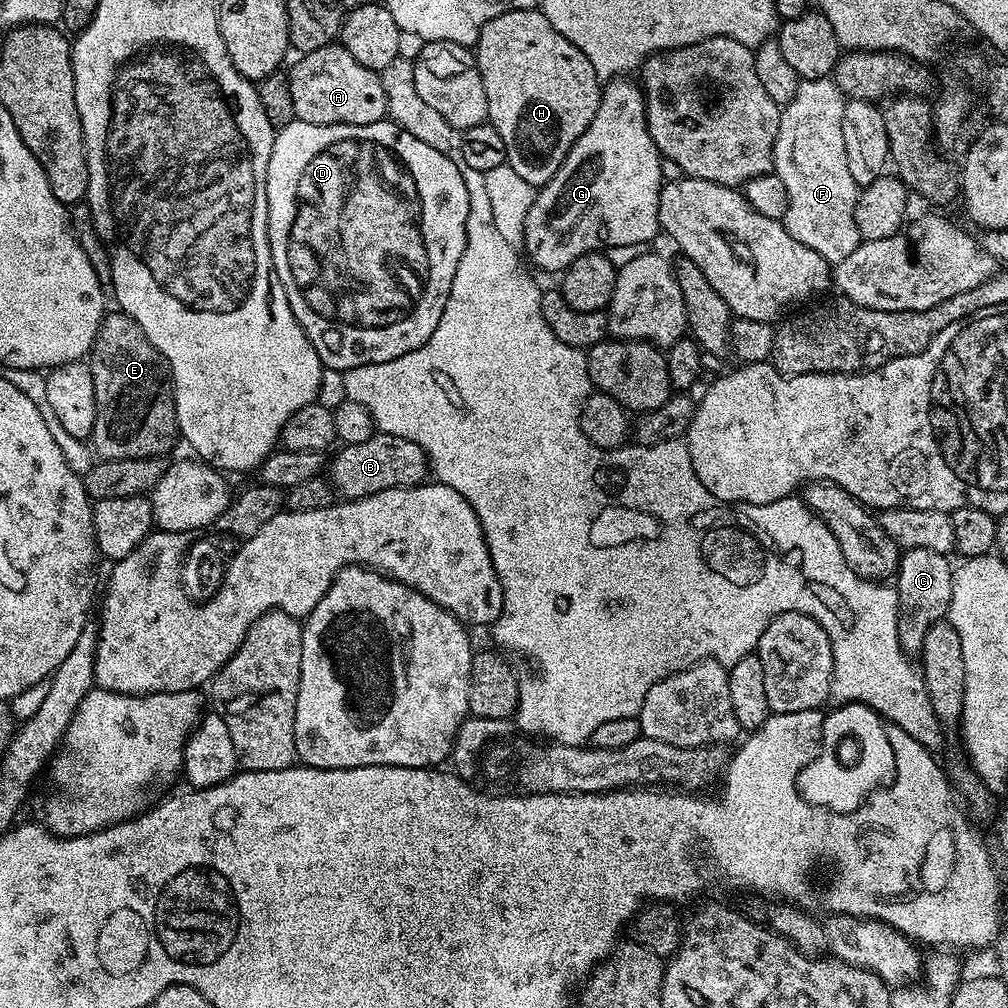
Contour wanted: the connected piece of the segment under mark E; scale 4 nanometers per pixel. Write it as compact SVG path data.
M112 310L100 323L86 363L94 378L96 421L91 447L100 460L164 458L180 436L172 369L150 338L125 312Z

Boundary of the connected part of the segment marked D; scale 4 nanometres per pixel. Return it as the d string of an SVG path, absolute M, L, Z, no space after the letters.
M388 118L374 122L373 124L367 124L366 126L354 126L353 124L311 124L310 122L302 122L295 119L291 120L286 127L276 132L276 141L272 147L270 166L266 174L266 198L268 199L268 241L270 242L270 254L272 255L272 269L278 274L278 278L286 290L286 298L290 302L290 310L294 314L294 318L298 318L302 330L310 338L310 342L314 346L316 353L320 356L320 362L325 368L337 368L339 372L345 373L348 369L357 368L358 366L377 364L378 362L390 362L394 358L402 358L402 354L410 354L414 350L418 350L418 346L425 344L430 338L430 334L434 334L434 330L442 318L442 310L446 310L446 306L448 305L450 286L456 280L458 262L462 258L462 250L466 246L466 218L470 210L470 198L466 198L466 182L462 182L460 165L452 161L449 153L434 150L434 146L426 146L426 142L422 142L422 138L414 138L414 134L402 130Z

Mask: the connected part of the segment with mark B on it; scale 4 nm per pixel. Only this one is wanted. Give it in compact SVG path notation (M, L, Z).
M377 431L376 435L366 438L366 442L346 444L339 449L336 457L331 457L330 483L341 497L357 500L363 496L373 496L391 488L415 488L425 483L430 476L428 455L418 442L398 438L394 434Z

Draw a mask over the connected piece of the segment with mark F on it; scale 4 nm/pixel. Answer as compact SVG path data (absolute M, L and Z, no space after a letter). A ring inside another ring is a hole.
M835 79L801 80L798 94L794 94L789 104L783 105L778 138L774 142L772 155L774 174L782 178L788 199L782 223L790 238L798 238L802 246L818 250L818 254L822 254L822 258L826 258L832 266L842 262L842 258L850 258L850 254L854 254L854 250L862 242L858 226L854 222L858 185L850 175L850 166L846 163L846 141L842 138L842 110L845 103L846 97Z

